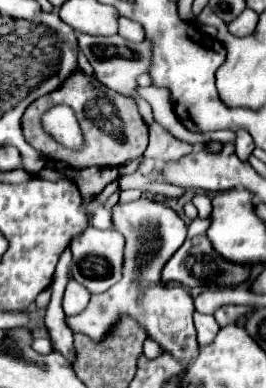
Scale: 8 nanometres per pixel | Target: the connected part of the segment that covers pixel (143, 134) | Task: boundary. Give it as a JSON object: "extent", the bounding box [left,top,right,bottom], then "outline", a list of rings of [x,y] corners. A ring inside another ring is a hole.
{"extent":[23,71,147,169],"outline":[[[75,71],[75,75],[71,79],[67,79],[67,83],[59,91],[37,99],[23,115],[23,135],[25,135],[27,143],[33,145],[49,161],[61,161],[61,163],[67,163],[69,167],[77,167],[77,169],[85,169],[85,167],[93,167],[93,165],[119,167],[127,159],[143,155],[143,151],[147,149],[147,125],[141,119],[135,103],[131,103],[131,99],[127,99],[123,95],[113,95],[105,87],[97,89],[97,85],[99,83],[95,81],[95,77],[89,77],[83,71]],[[51,105],[69,105],[75,111],[77,121],[81,123],[81,131],[83,131],[81,149],[77,149],[77,151],[65,149],[65,147],[61,147],[61,143],[57,143],[55,139],[51,139],[51,135],[45,133],[45,129],[41,125],[41,117]]]}

